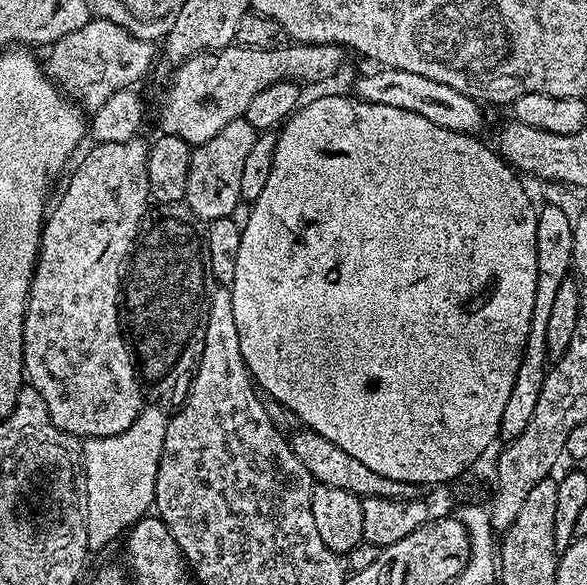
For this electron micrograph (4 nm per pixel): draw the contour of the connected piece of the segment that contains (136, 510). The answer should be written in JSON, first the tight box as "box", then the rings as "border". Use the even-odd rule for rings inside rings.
{"box":[80,407,168,553],"border":[[[143,407],[142,412],[126,430],[111,436],[92,436],[80,444],[80,468],[86,471],[84,515],[86,518],[86,546],[91,553],[106,548],[114,539],[129,532],[130,527],[154,508],[156,470],[164,450],[164,434],[168,430],[168,416],[161,408]]]}

